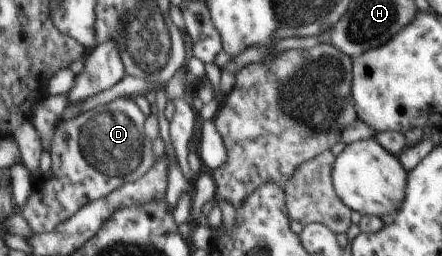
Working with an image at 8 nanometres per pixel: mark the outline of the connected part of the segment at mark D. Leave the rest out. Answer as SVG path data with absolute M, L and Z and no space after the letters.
M133 97L117 98L107 105L99 105L73 119L62 120L56 128L50 147L52 165L49 174L33 178L32 193L26 205L20 210L31 232L45 234L54 231L86 204L107 197L121 185L134 183L150 171L155 163L155 157L152 155L152 143L144 133L145 121L146 118Z

